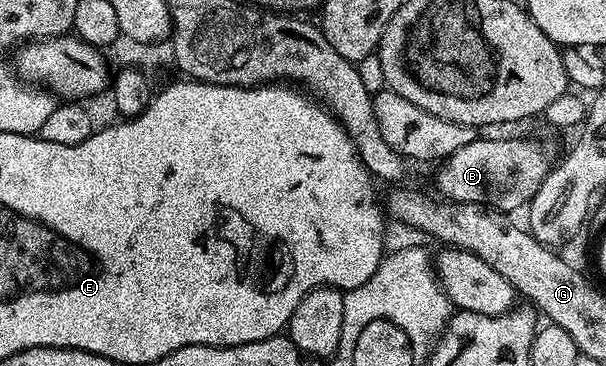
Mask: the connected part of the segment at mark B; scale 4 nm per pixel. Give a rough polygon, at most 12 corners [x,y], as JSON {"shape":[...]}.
{"shape":[[479,137],[439,164],[445,200],[527,208],[554,166],[536,139]]}

